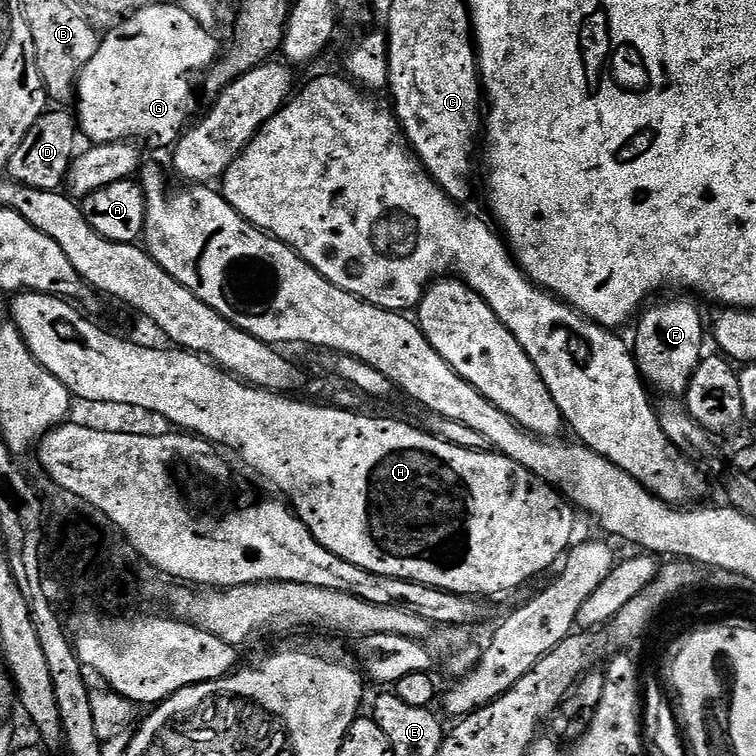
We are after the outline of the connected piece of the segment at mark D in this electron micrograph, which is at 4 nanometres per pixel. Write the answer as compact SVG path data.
M45 110L38 118L38 122L34 122L34 126L30 126L30 130L26 134L26 138L22 138L18 150L14 150L8 163L7 175L16 183L25 184L34 190L55 192L63 189L72 161L78 155L76 136L78 137L78 121L71 111Z

